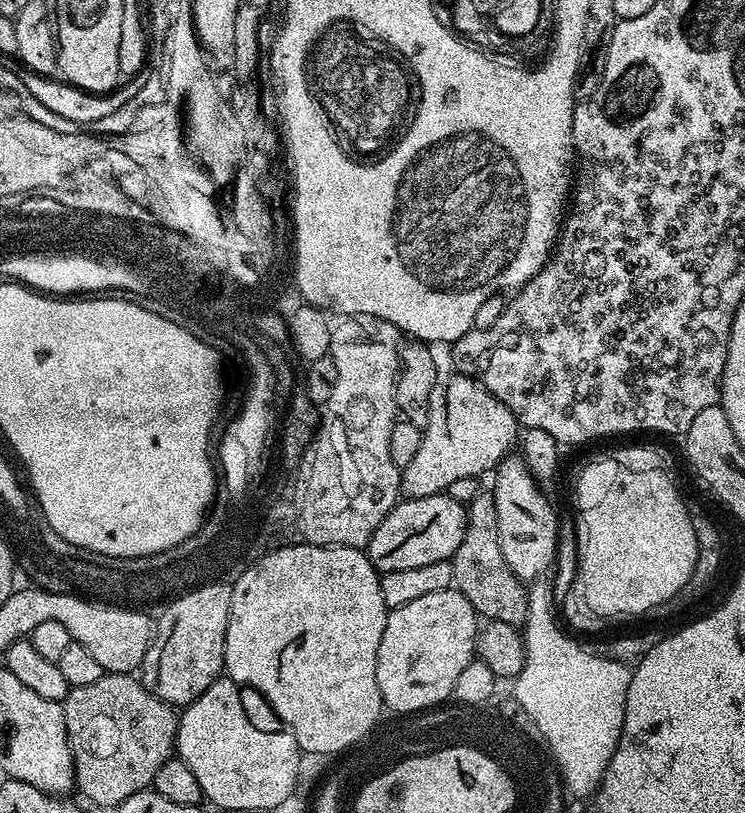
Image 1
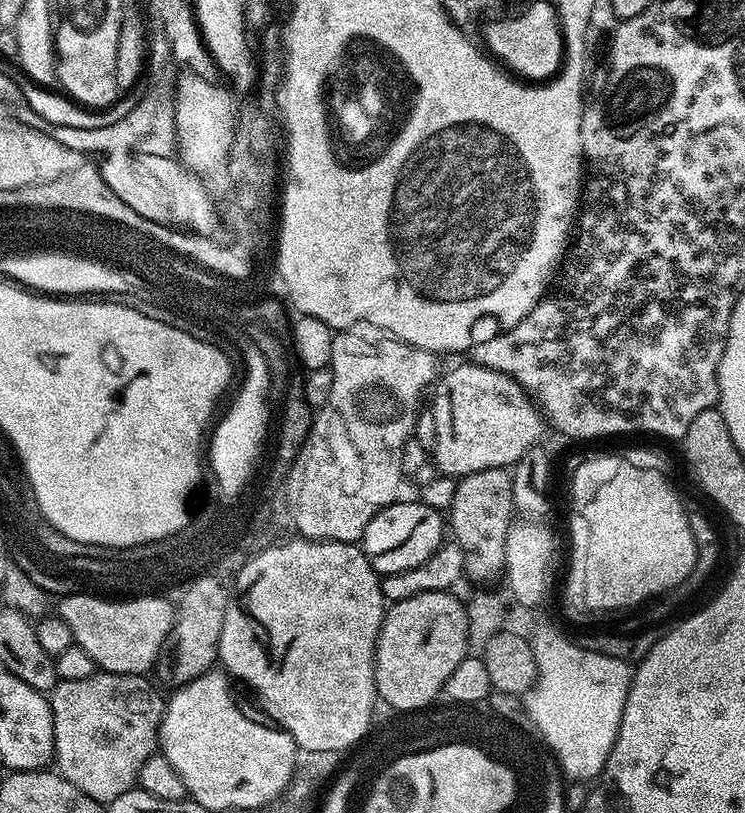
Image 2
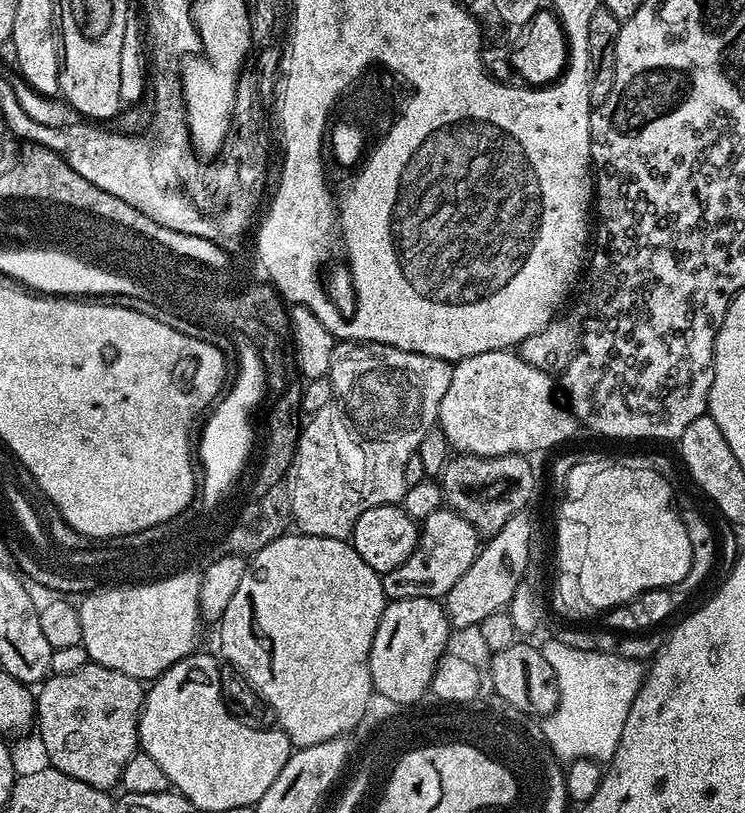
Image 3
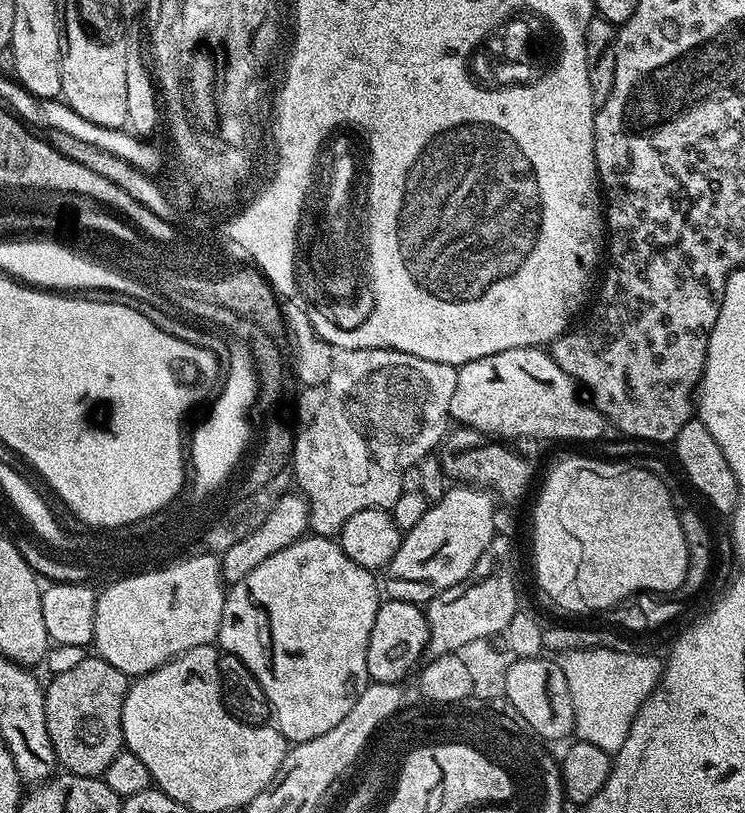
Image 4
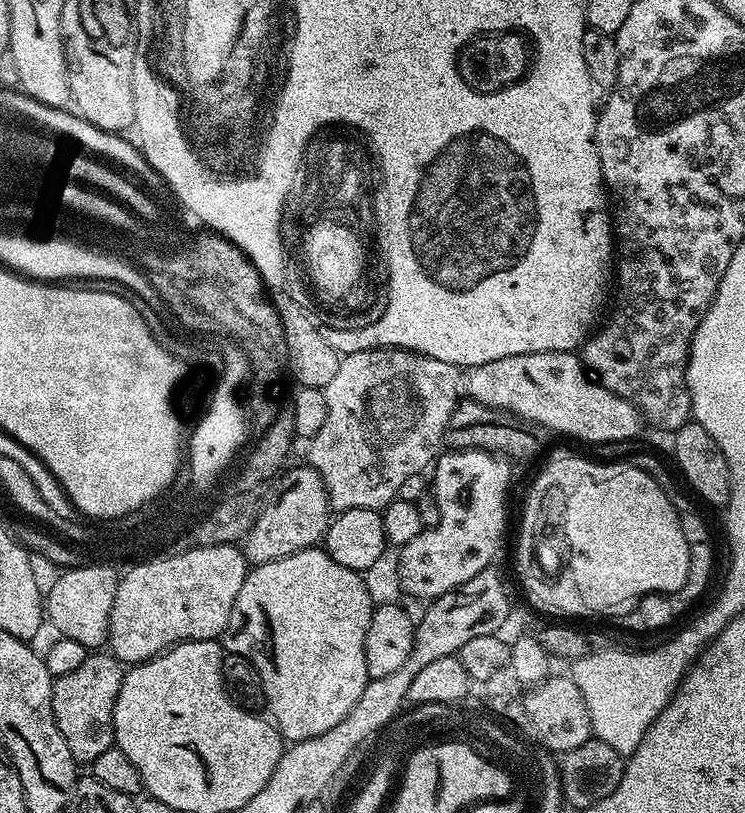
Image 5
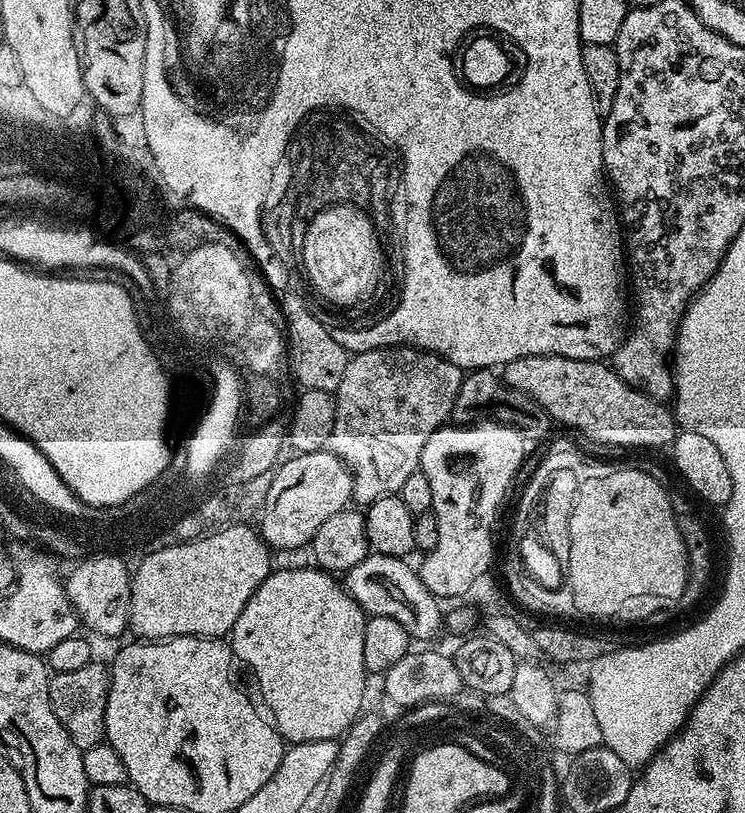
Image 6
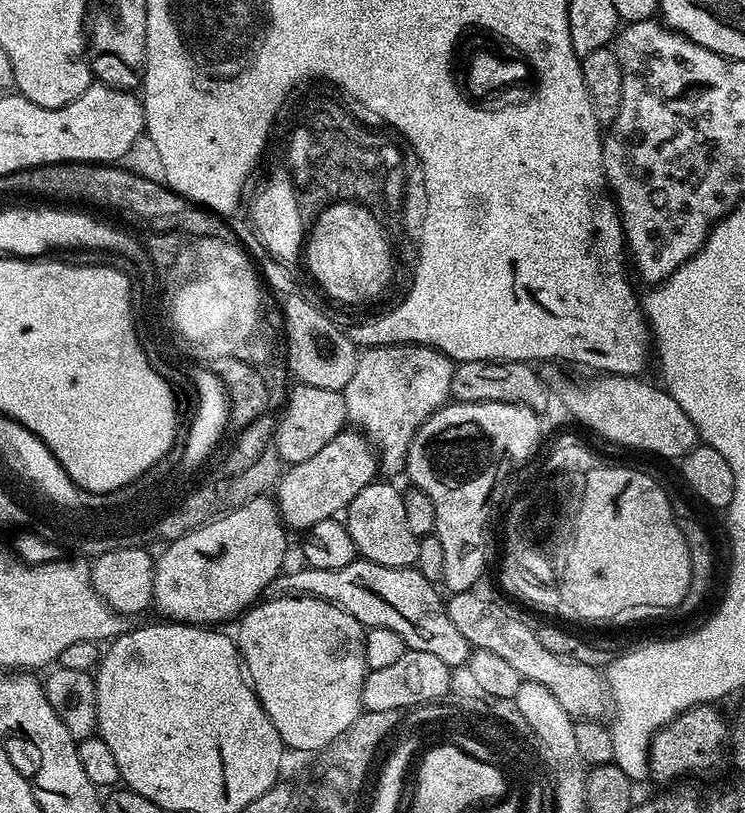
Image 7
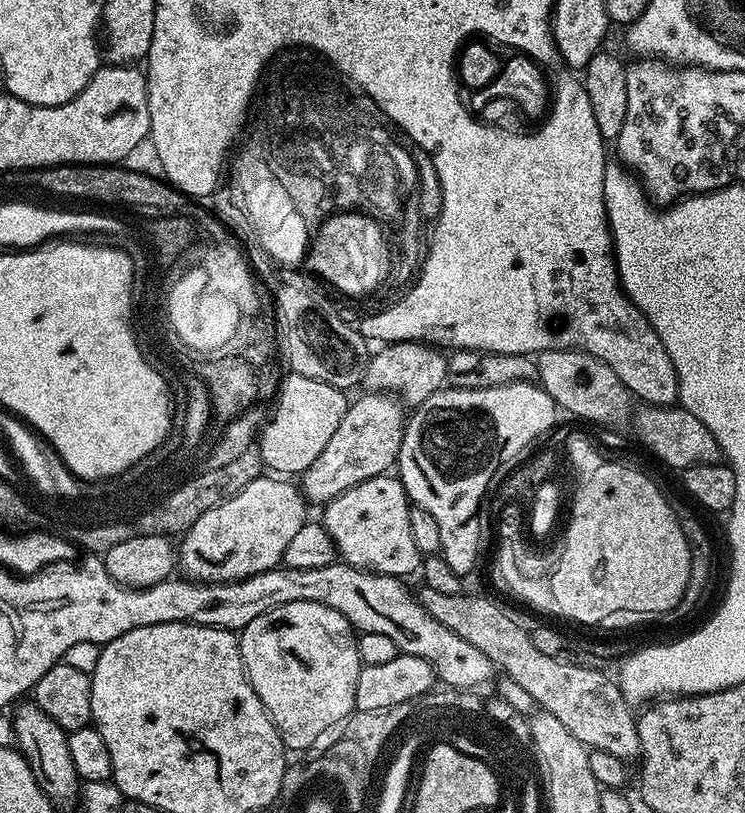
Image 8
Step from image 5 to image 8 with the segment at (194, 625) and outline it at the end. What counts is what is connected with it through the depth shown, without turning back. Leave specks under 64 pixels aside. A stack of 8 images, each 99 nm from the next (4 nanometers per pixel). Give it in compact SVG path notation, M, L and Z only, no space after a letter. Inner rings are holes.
M261 474L236 496L223 500L218 506L206 510L198 522L190 525L178 544L178 568L187 579L201 584L229 584L232 580L245 580L254 574L277 567L286 554L286 546L296 537L298 530L309 523L310 505L303 491L291 484L291 479Z

